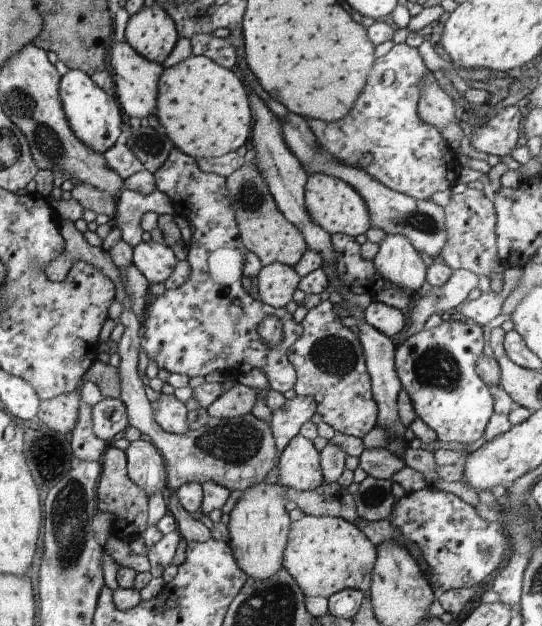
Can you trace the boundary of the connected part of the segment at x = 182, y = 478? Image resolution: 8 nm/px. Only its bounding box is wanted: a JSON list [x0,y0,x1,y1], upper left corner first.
[118,295,277,543]

